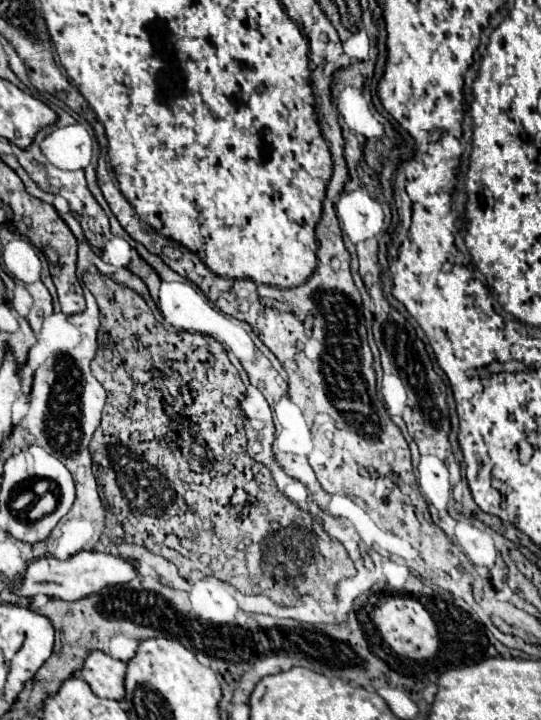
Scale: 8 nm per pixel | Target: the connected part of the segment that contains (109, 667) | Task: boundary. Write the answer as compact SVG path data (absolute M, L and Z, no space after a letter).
M92 651L86 657L82 675L92 693L104 699L124 699L124 675L126 663L108 657L102 651Z

